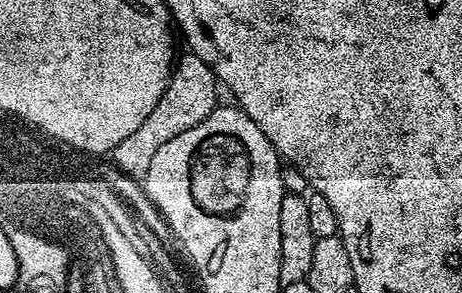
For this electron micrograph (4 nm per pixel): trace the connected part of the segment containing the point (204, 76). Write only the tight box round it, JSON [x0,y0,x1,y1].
[110,53,218,181]

